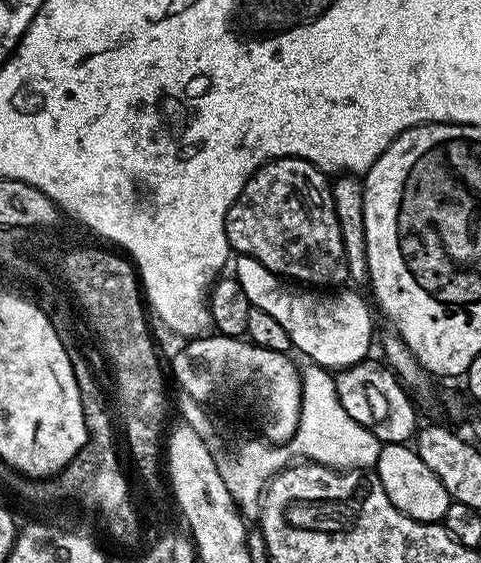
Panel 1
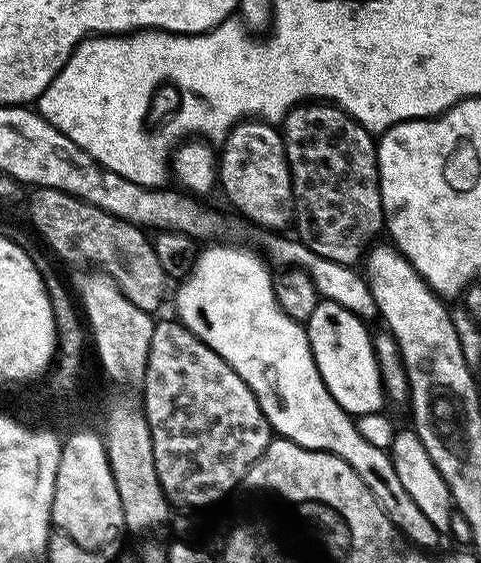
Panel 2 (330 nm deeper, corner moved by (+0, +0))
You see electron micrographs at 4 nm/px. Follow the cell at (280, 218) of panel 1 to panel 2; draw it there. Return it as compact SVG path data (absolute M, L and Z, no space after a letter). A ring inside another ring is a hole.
M259 118L241 120L228 131L222 141L222 147L218 152L218 184L228 195L228 200L242 212L248 219L261 224L264 230L284 230L293 223L296 207L292 197L292 175L284 149L284 138L279 127L265 122Z

